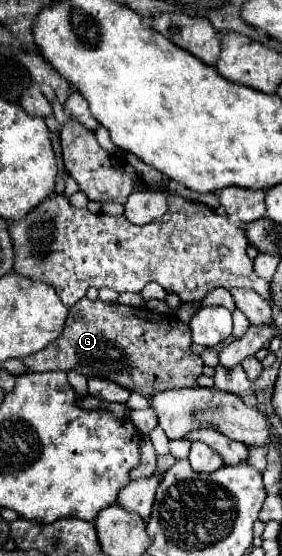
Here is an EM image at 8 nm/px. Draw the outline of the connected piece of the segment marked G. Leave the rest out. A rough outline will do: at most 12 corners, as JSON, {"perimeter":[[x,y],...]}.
{"perimeter":[[80,299],[28,371],[150,397],[196,387],[190,327]]}

